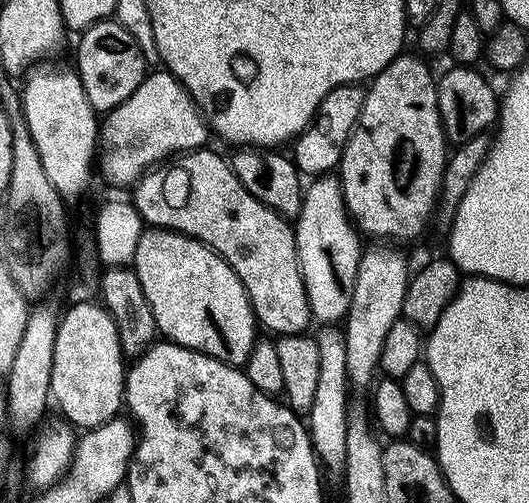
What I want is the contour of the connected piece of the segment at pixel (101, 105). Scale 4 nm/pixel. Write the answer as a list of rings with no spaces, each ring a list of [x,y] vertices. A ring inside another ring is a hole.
[[[116,19],[96,21],[84,30],[77,41],[77,65],[75,72],[83,83],[87,103],[99,115],[106,115],[119,107],[141,83],[147,74],[143,51]]]

